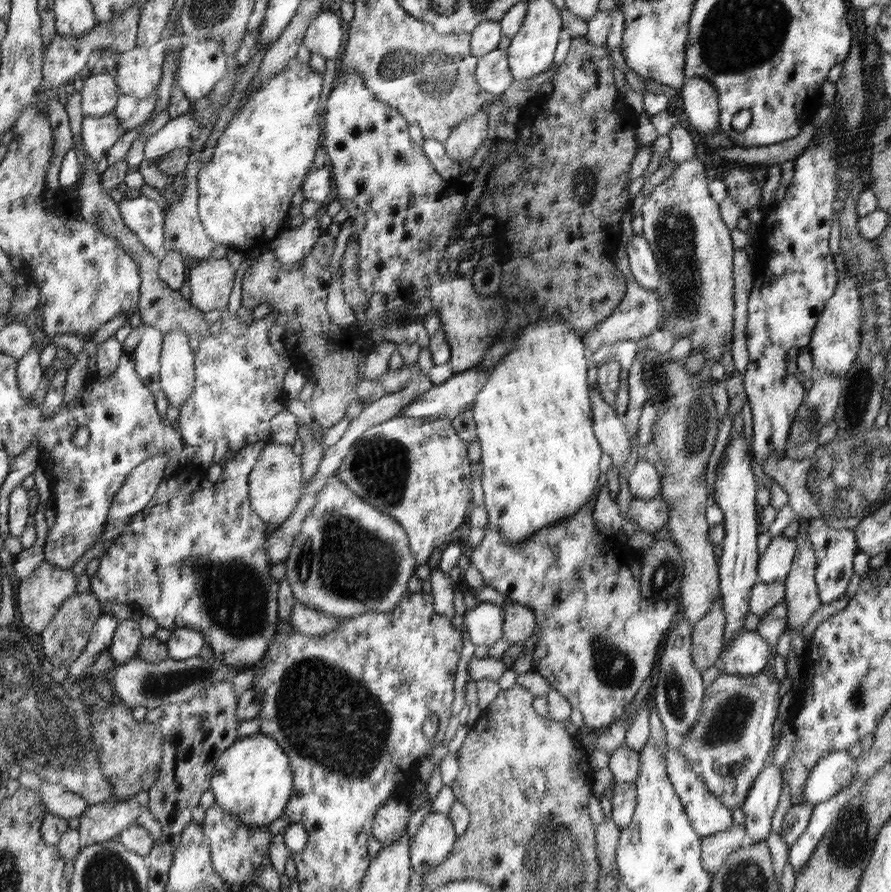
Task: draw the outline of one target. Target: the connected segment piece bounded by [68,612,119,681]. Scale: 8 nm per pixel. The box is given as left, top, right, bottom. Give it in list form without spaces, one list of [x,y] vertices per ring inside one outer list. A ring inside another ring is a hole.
[[[108,612],[100,614],[94,623],[92,632],[88,636],[86,648],[76,658],[76,662],[69,666],[68,676],[74,676],[75,681],[77,681],[77,677],[81,676],[84,669],[93,664],[101,656],[103,650],[108,650],[108,646],[112,643],[118,621],[116,616]]]

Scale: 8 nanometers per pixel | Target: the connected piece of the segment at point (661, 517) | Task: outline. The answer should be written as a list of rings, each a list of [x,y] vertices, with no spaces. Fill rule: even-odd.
[[[654,497],[652,499],[632,498],[628,504],[629,522],[633,521],[638,524],[638,530],[648,533],[655,533],[661,528],[668,527],[668,502],[663,498]]]

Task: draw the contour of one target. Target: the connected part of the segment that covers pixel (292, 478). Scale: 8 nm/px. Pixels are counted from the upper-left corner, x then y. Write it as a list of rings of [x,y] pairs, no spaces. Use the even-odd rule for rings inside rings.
[[[269,441],[250,475],[251,506],[264,522],[282,525],[291,517],[304,492],[302,455],[297,447]]]

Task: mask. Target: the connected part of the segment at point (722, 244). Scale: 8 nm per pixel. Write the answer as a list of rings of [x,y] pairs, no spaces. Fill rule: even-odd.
[[[694,155],[694,158],[686,161],[680,161],[674,166],[674,171],[666,178],[661,184],[655,186],[649,196],[646,197],[646,201],[642,204],[641,213],[643,218],[643,232],[642,235],[649,243],[651,243],[652,251],[656,254],[656,258],[659,260],[659,270],[662,273],[660,278],[660,284],[654,288],[654,291],[658,293],[658,301],[664,309],[664,322],[660,323],[658,329],[670,330],[674,335],[675,342],[680,338],[689,336],[691,338],[692,349],[697,348],[701,350],[704,356],[704,364],[710,363],[712,366],[715,363],[722,362],[724,358],[725,349],[732,348],[732,337],[734,337],[734,330],[732,330],[732,310],[734,310],[735,300],[735,272],[732,272],[732,252],[735,252],[734,246],[732,246],[732,238],[730,238],[730,228],[722,222],[722,216],[720,216],[720,210],[718,210],[718,202],[712,199],[710,196],[710,189],[708,189],[708,178],[706,178],[706,168],[704,164],[698,160],[698,156]]]

